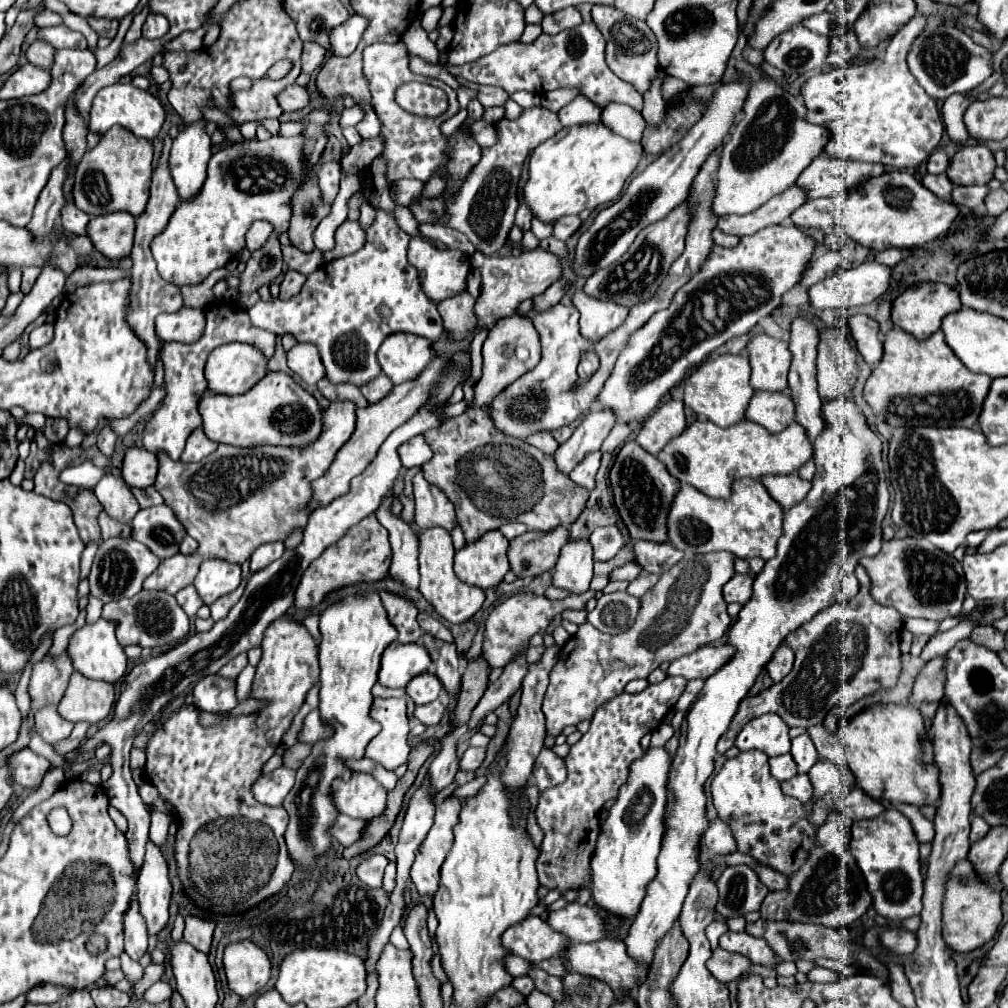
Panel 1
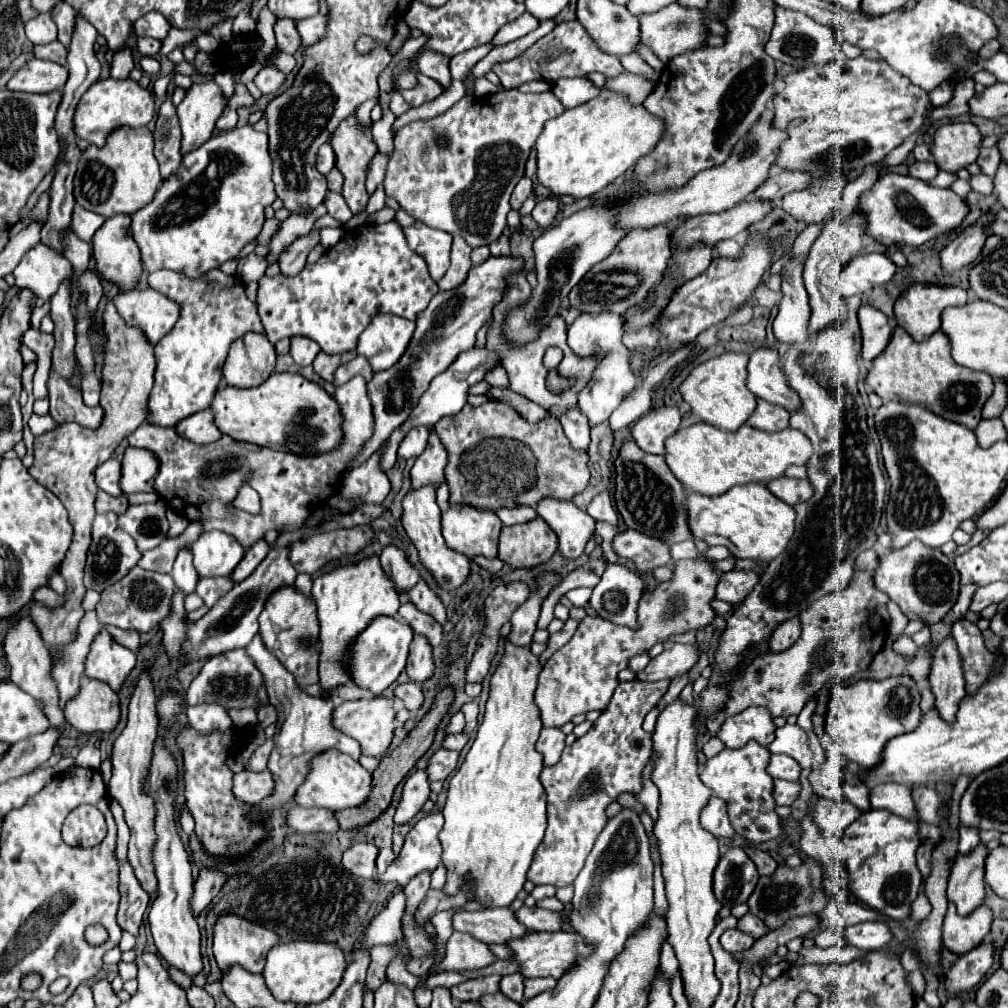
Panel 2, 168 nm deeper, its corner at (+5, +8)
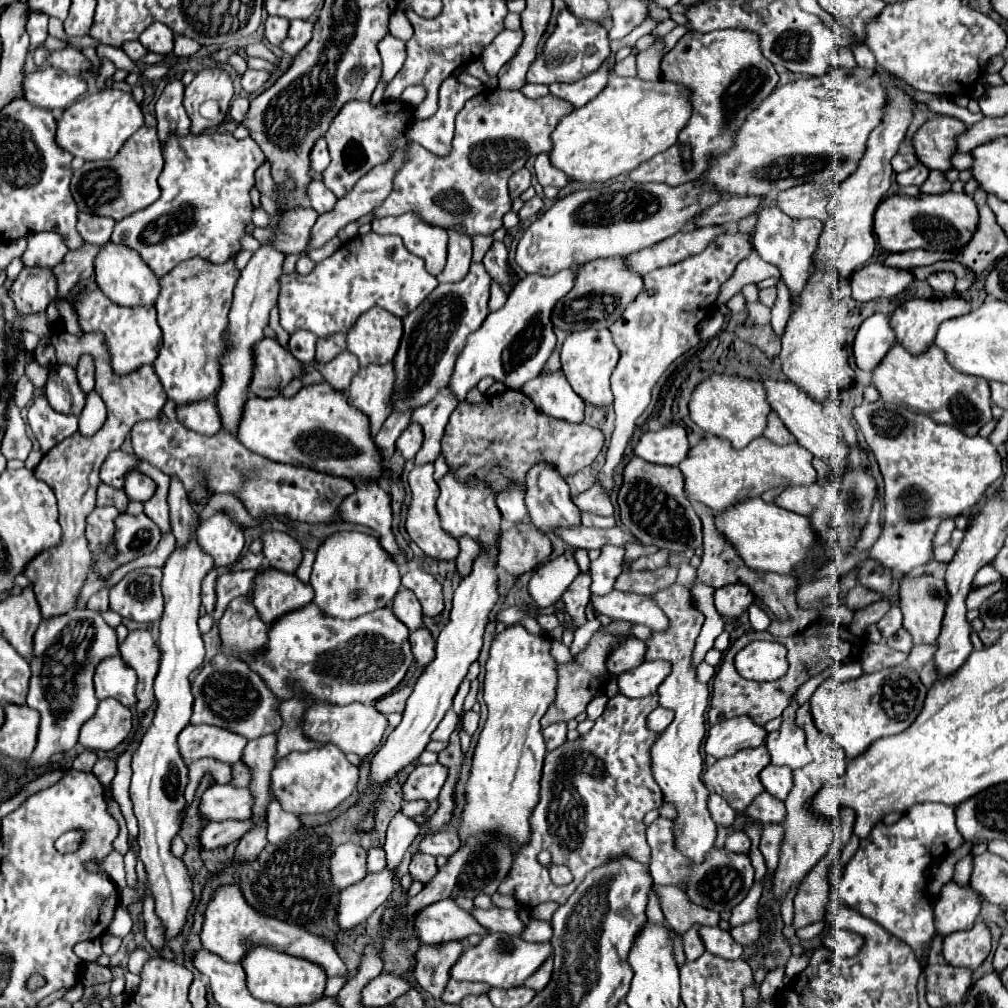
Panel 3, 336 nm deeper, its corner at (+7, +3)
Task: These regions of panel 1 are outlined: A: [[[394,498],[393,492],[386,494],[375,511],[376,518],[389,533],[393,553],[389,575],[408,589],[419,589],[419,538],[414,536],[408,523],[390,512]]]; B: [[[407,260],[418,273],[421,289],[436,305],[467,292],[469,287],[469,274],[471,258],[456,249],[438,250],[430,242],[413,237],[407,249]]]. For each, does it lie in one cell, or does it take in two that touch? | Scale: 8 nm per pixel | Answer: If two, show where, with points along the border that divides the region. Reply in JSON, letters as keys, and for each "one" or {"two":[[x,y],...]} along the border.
{"A":"one","B":"one"}

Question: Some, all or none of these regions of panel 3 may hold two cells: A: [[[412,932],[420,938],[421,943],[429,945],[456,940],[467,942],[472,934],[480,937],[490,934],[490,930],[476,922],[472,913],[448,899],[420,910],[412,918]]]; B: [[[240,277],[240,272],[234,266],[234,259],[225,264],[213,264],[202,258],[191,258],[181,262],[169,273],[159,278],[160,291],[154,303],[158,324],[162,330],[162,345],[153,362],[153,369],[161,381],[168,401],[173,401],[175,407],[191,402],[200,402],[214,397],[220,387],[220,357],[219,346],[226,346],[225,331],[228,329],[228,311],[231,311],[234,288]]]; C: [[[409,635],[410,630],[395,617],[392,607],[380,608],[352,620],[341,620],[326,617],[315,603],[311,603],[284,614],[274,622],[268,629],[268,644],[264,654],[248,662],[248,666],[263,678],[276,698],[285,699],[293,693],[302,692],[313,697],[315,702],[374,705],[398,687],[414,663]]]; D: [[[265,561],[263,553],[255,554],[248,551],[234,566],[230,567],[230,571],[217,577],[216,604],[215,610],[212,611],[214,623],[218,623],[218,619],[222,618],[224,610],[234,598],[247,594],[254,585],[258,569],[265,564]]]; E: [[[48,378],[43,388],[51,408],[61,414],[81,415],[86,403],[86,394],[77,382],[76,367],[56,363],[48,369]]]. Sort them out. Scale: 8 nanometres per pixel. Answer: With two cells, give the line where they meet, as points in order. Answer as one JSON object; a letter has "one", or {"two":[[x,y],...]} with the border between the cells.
{"A":"one","B":"one","C":"one","D":{"two":[[230,571],[246,568],[252,568],[257,571]]},"E":"one"}

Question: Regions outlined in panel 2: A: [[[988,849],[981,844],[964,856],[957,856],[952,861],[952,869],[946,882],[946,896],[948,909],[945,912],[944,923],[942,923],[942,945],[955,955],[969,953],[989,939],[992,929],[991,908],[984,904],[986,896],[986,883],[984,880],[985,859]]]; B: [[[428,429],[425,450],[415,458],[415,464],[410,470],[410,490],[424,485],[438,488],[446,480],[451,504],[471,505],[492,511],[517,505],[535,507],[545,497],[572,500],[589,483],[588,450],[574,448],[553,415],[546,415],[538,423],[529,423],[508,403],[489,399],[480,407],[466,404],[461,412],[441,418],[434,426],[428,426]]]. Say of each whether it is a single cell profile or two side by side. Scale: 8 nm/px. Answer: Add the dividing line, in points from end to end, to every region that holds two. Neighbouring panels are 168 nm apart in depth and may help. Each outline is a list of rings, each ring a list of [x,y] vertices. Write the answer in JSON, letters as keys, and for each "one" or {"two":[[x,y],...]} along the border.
{"A":{"two":[[948,904],[951,903],[961,915],[968,915],[979,905],[984,904]]},"B":{"two":[[434,426],[434,431],[446,451],[447,461],[443,470],[445,479]]}}

